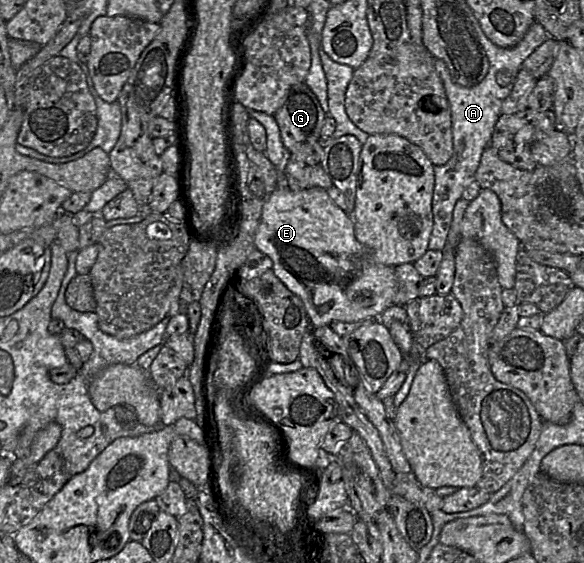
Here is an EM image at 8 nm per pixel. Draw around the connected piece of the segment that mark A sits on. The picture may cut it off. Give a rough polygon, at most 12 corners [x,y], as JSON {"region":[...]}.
{"region":[[434,58],[451,109],[453,154],[434,166],[429,249],[442,251],[453,210],[489,146],[512,83],[491,69],[456,83]]}

